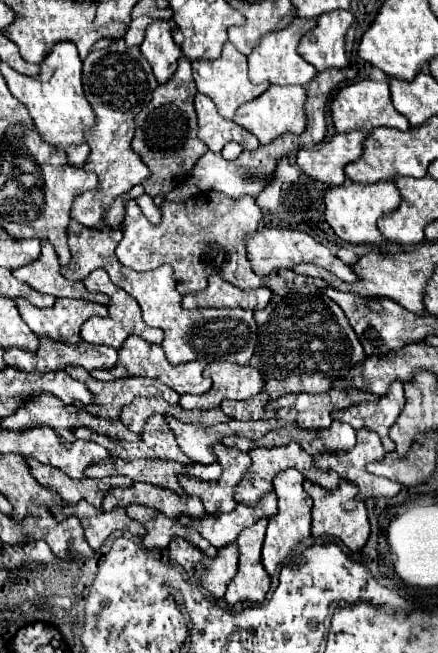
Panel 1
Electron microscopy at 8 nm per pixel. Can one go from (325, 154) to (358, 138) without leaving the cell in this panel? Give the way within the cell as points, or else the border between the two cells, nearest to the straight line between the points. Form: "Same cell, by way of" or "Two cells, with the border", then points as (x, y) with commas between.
Same cell, by way of (353, 151)

